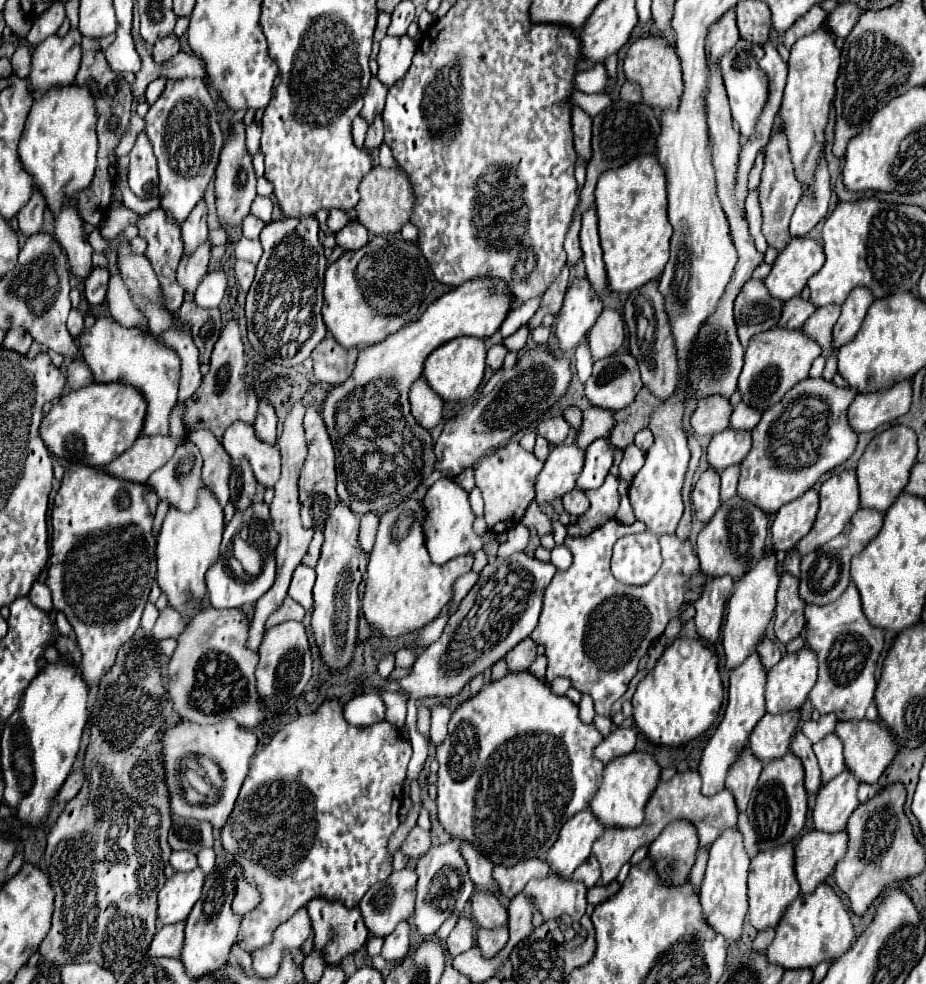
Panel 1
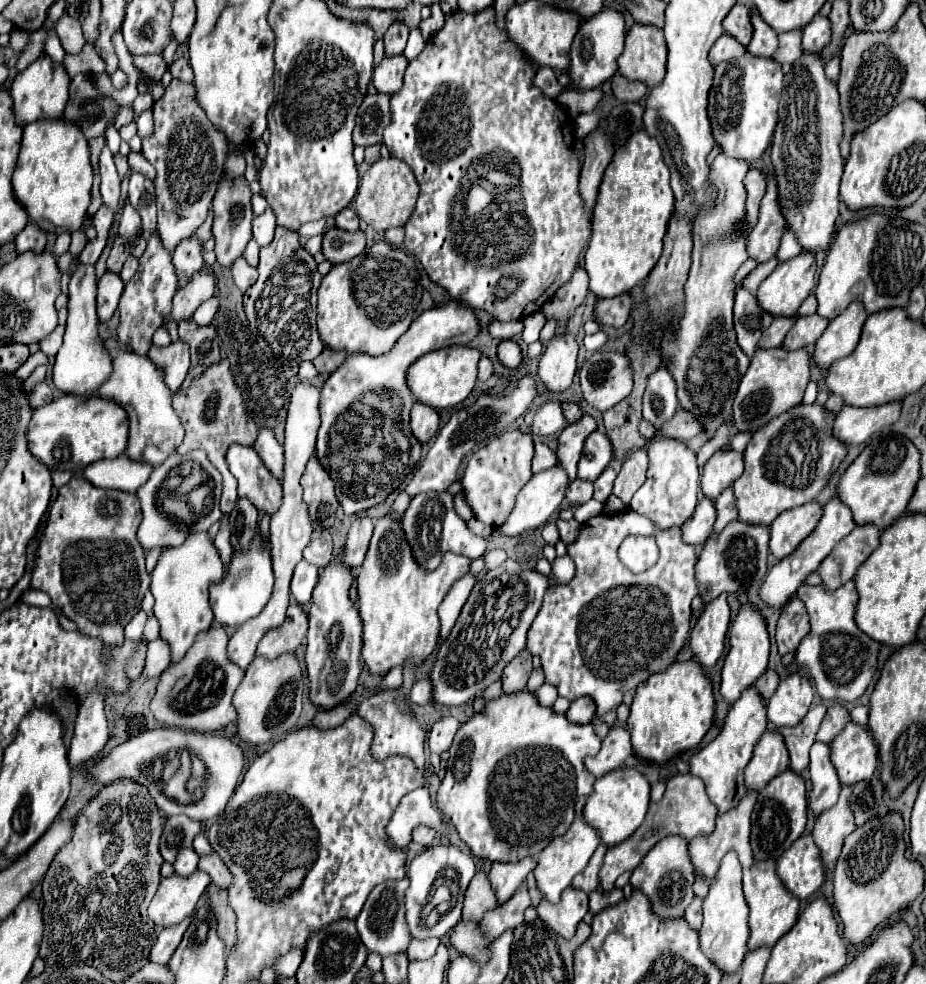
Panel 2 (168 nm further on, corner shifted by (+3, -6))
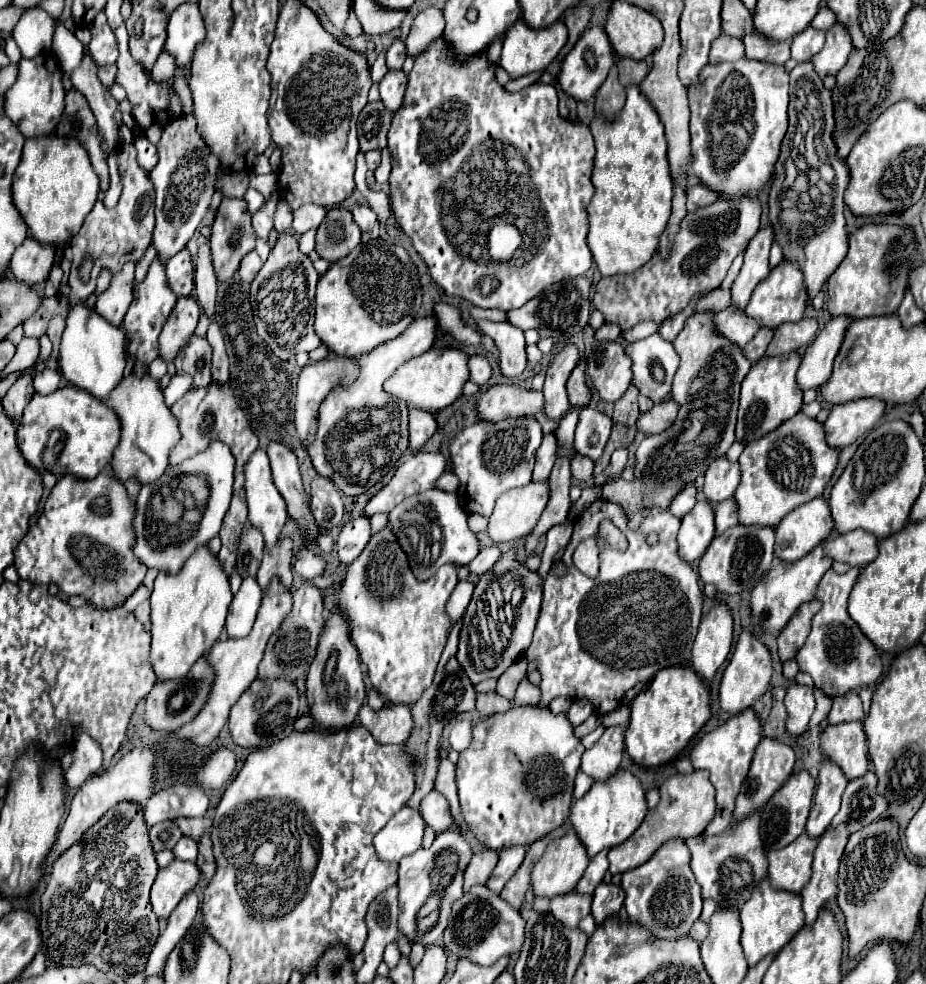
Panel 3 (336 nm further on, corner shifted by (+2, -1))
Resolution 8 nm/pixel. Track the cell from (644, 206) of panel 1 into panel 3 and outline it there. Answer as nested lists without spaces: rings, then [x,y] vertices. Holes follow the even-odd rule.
[[[637,85],[627,87],[627,101],[613,123],[593,119],[595,137],[595,195],[589,203],[587,245],[601,277],[631,275],[651,261],[659,237],[671,215],[673,183],[669,177],[667,143],[657,111],[641,95]]]

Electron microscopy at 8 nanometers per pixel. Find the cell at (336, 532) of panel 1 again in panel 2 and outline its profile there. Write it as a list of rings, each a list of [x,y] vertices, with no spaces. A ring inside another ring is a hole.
[[[340,556],[322,568],[318,586],[314,590],[314,604],[310,608],[310,630],[308,630],[308,678],[310,678],[310,700],[314,706],[332,710],[346,702],[358,686],[360,650],[362,650],[362,624],[356,606],[348,598],[348,588],[352,584],[350,572],[342,568]]]

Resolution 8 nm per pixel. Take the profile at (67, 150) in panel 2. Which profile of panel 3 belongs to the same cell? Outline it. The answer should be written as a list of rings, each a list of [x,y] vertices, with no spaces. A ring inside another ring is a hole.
[[[43,135],[25,139],[19,167],[13,175],[13,203],[23,215],[31,237],[41,243],[71,241],[83,227],[99,195],[99,177],[95,175],[87,151],[75,139]]]

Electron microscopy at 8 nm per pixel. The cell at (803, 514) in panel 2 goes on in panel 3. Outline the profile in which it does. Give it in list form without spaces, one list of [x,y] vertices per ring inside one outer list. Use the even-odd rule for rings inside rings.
[[[815,497],[799,507],[795,507],[793,511],[789,511],[781,521],[779,525],[775,527],[775,555],[781,559],[781,561],[797,561],[801,559],[803,555],[807,555],[817,543],[821,543],[829,531],[833,529],[833,517],[831,517],[831,511],[829,511],[829,505],[823,497]]]

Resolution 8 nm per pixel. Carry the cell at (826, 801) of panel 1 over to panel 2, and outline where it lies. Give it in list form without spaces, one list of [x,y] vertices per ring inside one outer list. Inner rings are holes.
[[[844,786],[838,804],[826,810],[820,818],[816,818],[816,824],[814,824],[812,836],[816,846],[820,848],[820,856],[826,872],[834,870],[846,836],[856,830],[854,816],[848,806],[848,796],[850,796],[850,786]]]

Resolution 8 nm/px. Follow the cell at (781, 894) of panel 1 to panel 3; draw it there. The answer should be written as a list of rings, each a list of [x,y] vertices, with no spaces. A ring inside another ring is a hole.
[[[767,877],[761,879],[759,887],[755,887],[755,891],[751,893],[751,899],[739,911],[741,911],[741,925],[743,925],[741,945],[749,965],[759,963],[769,953],[777,953],[805,925],[799,895],[773,889]]]

